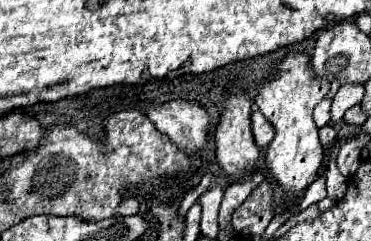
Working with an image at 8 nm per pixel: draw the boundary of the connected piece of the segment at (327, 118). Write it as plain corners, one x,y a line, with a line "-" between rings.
323,99
317,107
315,107
315,123
319,125
319,127
323,127
323,125
329,125
331,123
331,113
329,113
329,109
331,109
331,99

